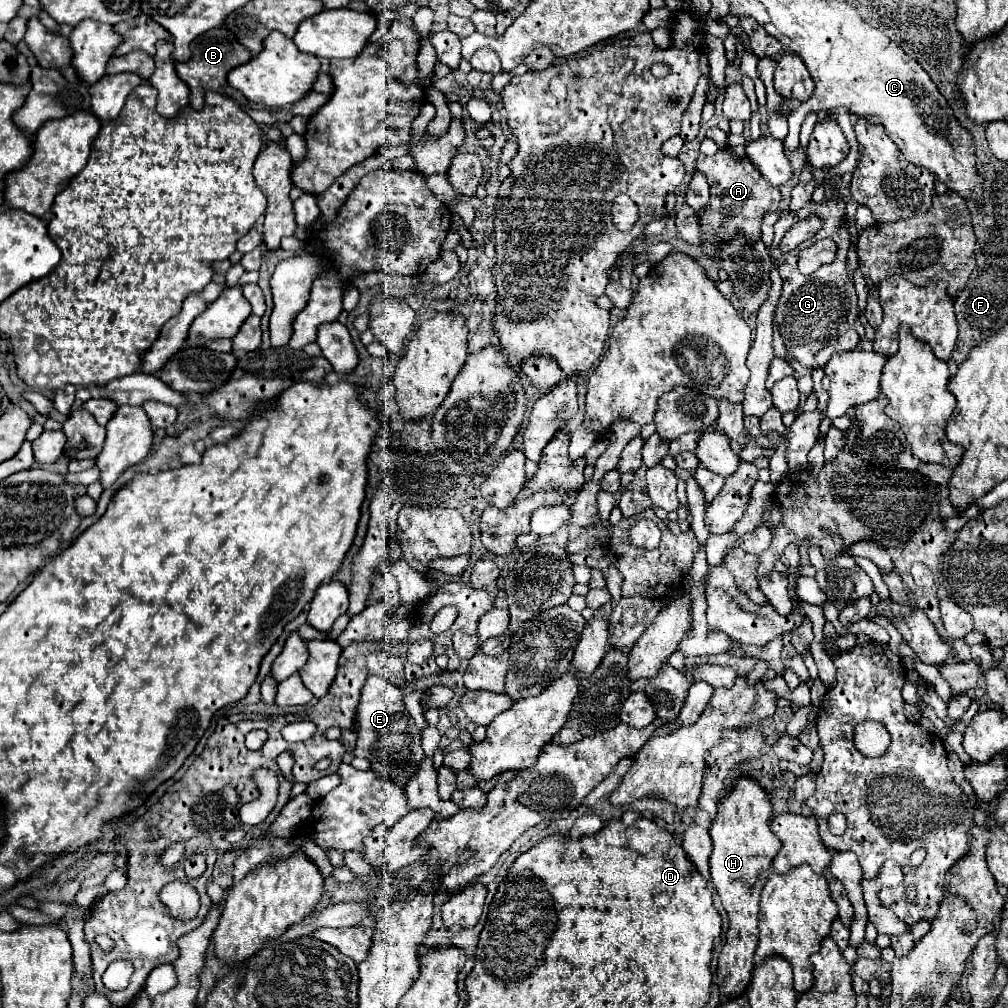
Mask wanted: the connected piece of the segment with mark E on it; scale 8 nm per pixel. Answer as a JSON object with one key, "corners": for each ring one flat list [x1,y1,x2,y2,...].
{"corners":[[375,674,365,680,357,706,359,738,353,756,367,758,373,764,373,770,379,772,379,776,387,776,393,782,399,782,399,786,405,786,407,780,415,774,415,768,419,760,425,758,425,754,421,748,421,730,417,728,415,720,411,720,411,714,403,706,401,698,403,692,393,682]]}

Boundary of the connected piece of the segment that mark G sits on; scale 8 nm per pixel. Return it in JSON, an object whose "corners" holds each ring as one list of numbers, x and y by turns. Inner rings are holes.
{"corners":[[839,198,837,202,825,200,823,204,807,204,807,208,799,213,785,210,779,218,779,222,774,225,773,256,779,262,779,272,783,278,783,296,779,298,775,320,781,326,781,336,785,340,785,348,791,358,801,362,803,366,825,366,829,358,837,352,843,350,853,350,859,344,859,334,855,332,855,318,857,318,857,292,855,292,855,282,847,272,847,252,851,246,849,232,845,228,845,202],[800,216,817,216,823,220,823,228,809,240,801,242,795,252,781,254,779,244,785,232,795,224],[821,238,833,238,837,244,837,256,833,264,821,266,817,272,811,276,801,276,797,270,797,252,803,248,809,248],[831,318,831,322,829,322]]}

